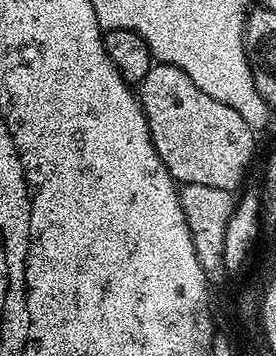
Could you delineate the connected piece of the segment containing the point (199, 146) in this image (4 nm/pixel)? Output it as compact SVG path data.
M155 62L154 66L148 69L148 77L144 77L144 81L137 84L136 94L150 130L152 145L160 161L164 161L175 184L212 185L216 189L237 192L237 187L241 185L242 178L250 167L250 158L254 155L256 131L246 124L240 113L236 113L236 109L216 101L216 97L208 97L208 93L201 91L196 81L188 77L188 73L171 63Z

